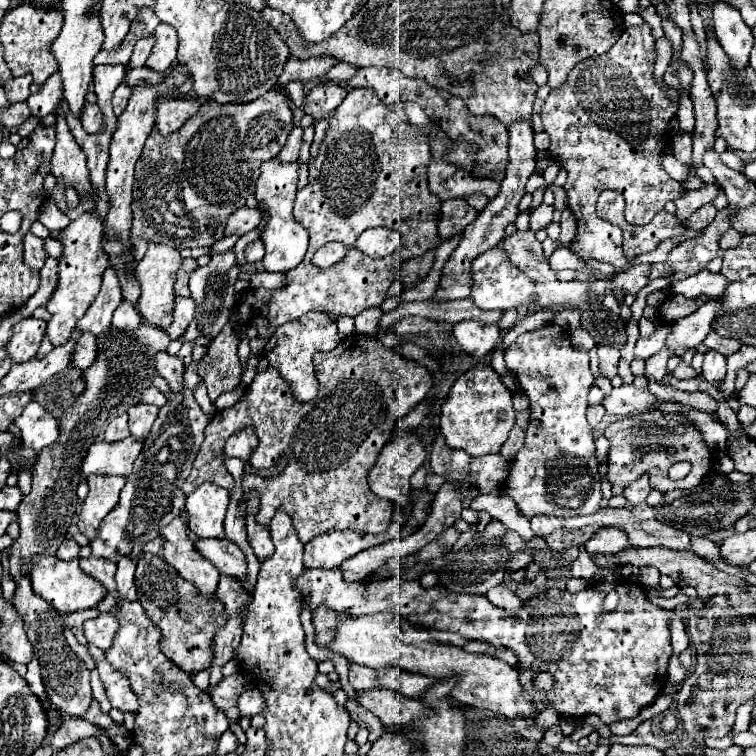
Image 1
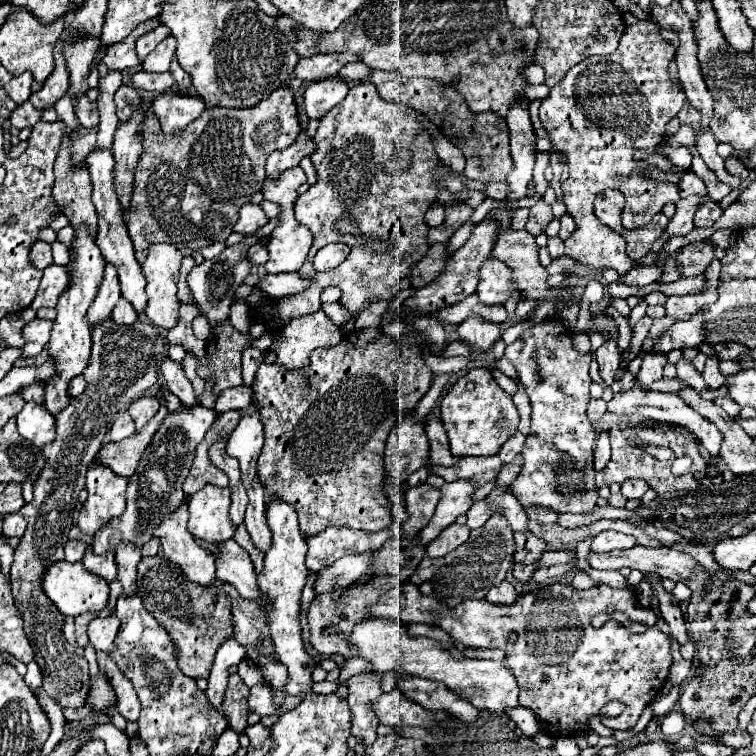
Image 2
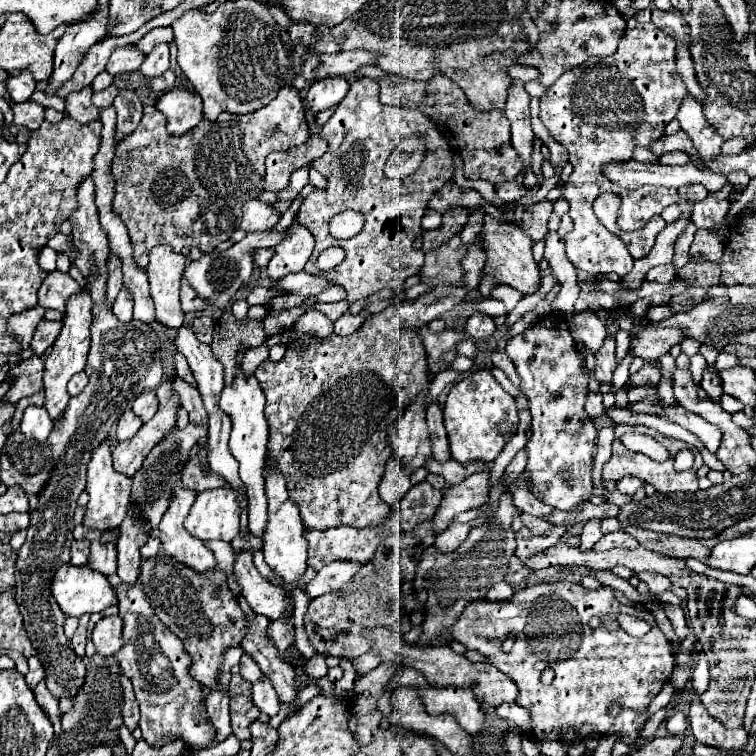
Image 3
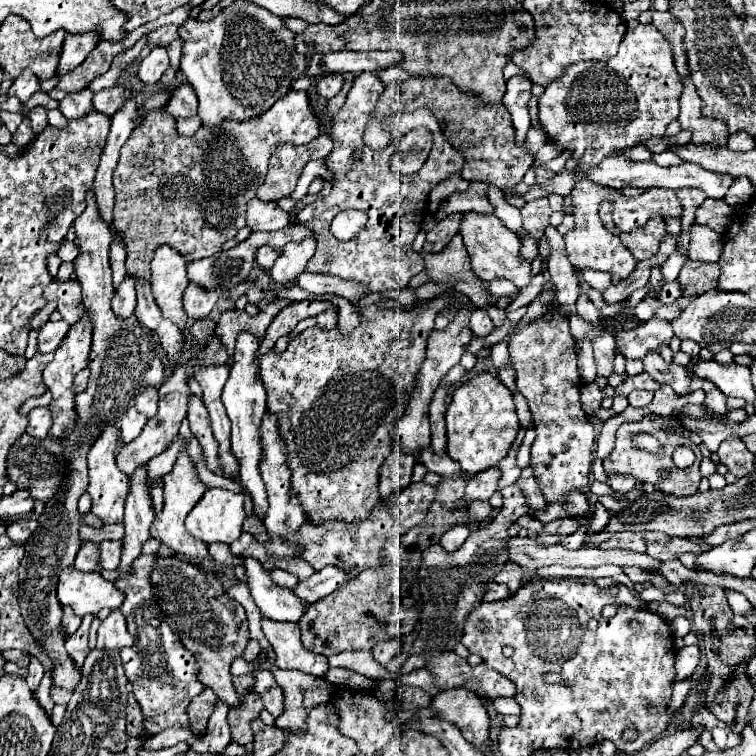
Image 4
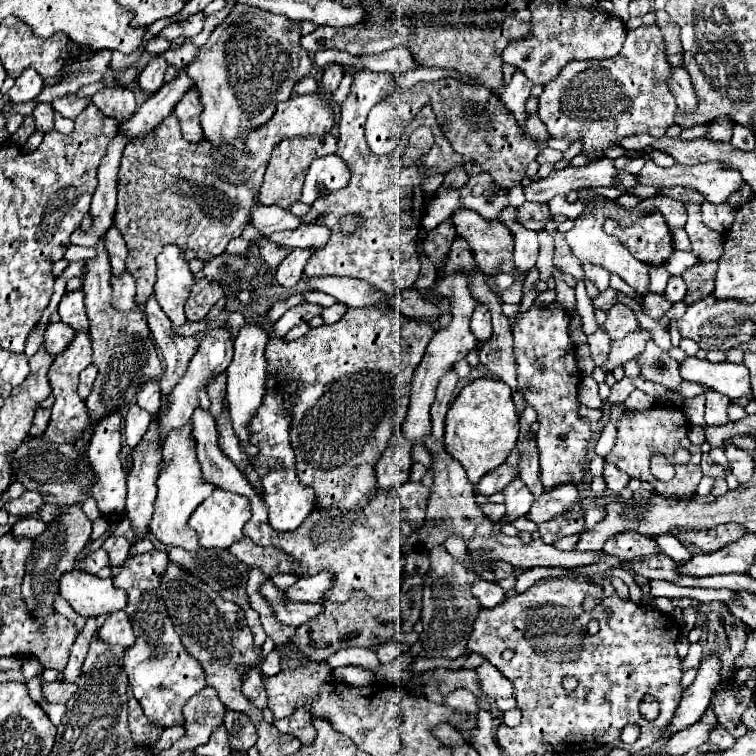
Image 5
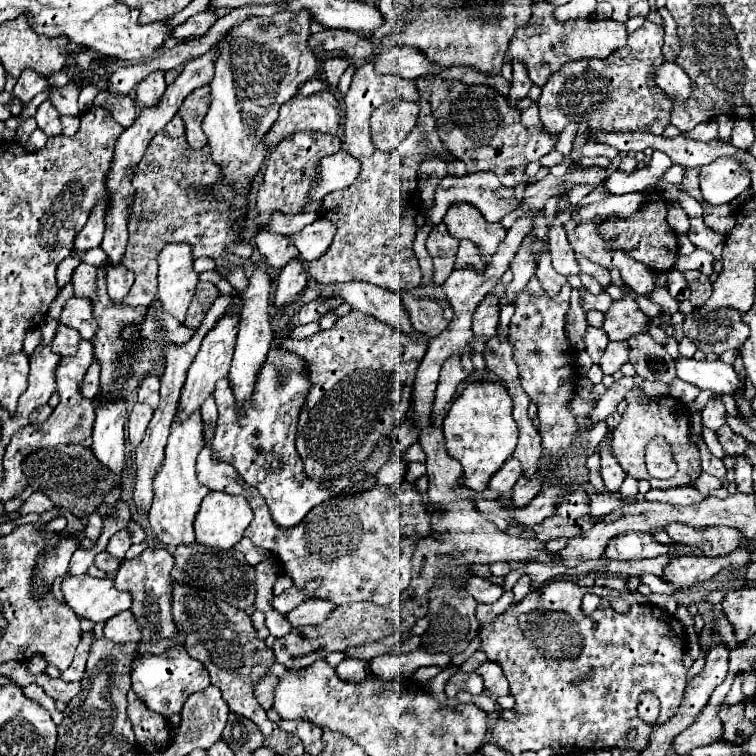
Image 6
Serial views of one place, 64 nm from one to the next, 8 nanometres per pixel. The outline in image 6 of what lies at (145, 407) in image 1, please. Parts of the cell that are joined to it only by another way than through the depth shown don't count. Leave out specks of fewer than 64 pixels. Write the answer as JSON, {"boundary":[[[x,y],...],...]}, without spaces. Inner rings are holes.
{"boundary":[[[156,374],[152,376],[146,376],[140,384],[140,390],[138,390],[138,402],[142,404],[148,404],[152,408],[156,408],[158,404],[158,390],[160,390],[160,378]]]}

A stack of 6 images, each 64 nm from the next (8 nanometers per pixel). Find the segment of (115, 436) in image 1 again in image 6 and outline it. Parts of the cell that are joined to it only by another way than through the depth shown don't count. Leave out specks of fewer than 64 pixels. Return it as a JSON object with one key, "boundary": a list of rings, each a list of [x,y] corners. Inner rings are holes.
{"boundary":[[[136,404],[130,412],[130,420],[128,420],[128,440],[132,446],[138,446],[140,440],[144,438],[146,426],[152,418],[152,408],[148,404]]]}

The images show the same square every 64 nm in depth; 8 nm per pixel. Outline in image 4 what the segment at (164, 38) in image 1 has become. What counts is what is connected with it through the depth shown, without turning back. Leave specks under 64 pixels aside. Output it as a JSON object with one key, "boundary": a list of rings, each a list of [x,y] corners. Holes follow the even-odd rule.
{"boundary":[[[156,46],[138,66],[138,76],[142,82],[148,84],[156,84],[160,80],[160,76],[166,72],[168,68],[168,52],[164,46]]]}

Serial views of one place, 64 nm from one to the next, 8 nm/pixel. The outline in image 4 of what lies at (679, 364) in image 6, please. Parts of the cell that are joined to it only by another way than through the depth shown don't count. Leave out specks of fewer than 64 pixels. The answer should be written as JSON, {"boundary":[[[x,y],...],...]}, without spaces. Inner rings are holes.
{"boundary":[[[698,360],[694,366],[690,364],[688,368],[692,368],[692,372],[700,378],[710,378],[726,396],[736,396],[746,402],[754,402],[754,388],[748,366],[738,364],[720,366],[714,360],[710,362]]]}

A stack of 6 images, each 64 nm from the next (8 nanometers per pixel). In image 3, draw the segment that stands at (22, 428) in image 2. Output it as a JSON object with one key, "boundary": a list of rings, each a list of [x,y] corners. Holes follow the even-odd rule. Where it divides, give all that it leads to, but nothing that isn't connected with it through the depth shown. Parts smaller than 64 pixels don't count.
{"boundary":[[[28,406],[20,420],[20,432],[24,436],[32,436],[38,442],[46,442],[54,428],[52,418],[48,416],[46,408],[42,406]]]}

